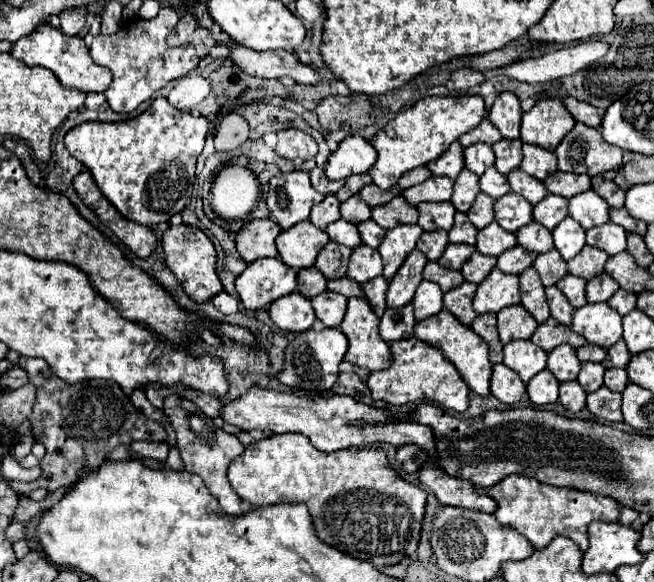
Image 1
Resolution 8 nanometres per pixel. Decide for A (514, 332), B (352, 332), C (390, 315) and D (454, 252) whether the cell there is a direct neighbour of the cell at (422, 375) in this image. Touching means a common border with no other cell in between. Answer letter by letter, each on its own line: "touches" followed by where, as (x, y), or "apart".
A: apart
B: touches (391, 360)
C: touches (401, 339)
D: apart

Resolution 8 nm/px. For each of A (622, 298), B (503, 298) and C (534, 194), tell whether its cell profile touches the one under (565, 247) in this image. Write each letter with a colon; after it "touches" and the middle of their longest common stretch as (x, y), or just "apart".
A: apart
B: apart
C: apart

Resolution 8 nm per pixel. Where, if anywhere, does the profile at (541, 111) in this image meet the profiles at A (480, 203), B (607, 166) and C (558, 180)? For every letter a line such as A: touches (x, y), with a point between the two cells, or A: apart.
A: apart
B: touches (564, 136)
C: apart

